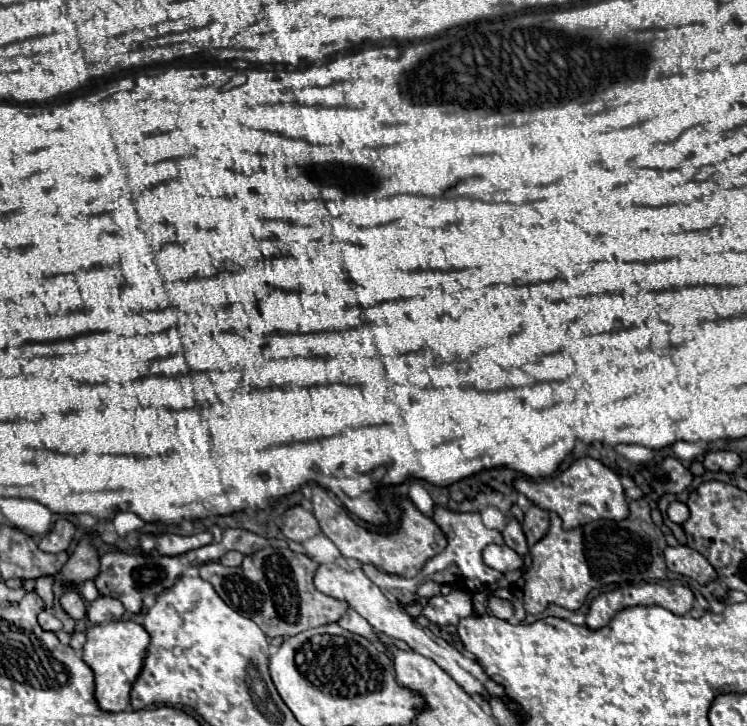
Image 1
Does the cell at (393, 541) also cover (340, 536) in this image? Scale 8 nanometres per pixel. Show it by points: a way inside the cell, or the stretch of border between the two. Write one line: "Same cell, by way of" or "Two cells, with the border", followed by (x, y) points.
Same cell, by way of (366, 547), (342, 542)

